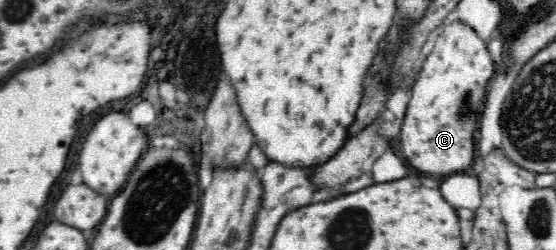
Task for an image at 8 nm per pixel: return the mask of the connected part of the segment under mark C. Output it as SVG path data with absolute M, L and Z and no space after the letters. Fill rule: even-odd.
M454 21L443 27L438 35L434 49L425 58L421 70L417 75L418 83L411 89L411 98L406 110L404 125L398 135L404 157L424 174L450 176L456 172L464 172L472 165L475 157L475 143L477 125L480 121L478 109L482 107L485 99L485 90L494 75L495 62L488 50L488 44L482 42L474 29L466 23Z

